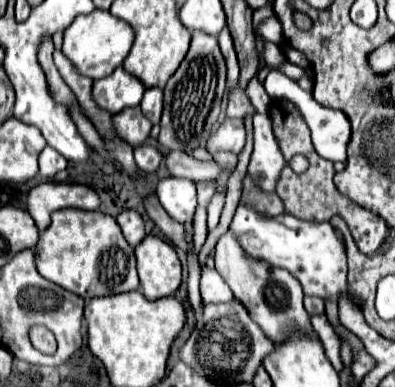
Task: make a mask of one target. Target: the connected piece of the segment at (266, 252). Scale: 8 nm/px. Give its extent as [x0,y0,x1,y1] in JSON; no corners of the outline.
[231,202,349,300]

